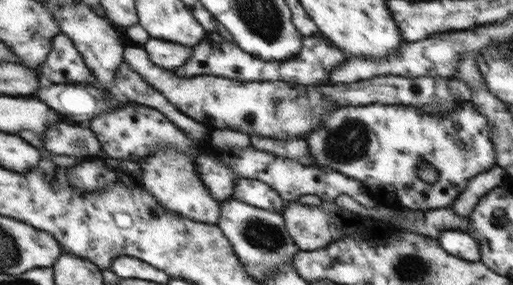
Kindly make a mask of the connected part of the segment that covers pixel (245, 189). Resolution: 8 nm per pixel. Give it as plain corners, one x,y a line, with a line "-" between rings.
240,178
236,184
233,198
245,201
246,204
254,205
256,208
272,210
281,213
285,210
285,200
278,196
268,184
262,184
260,180

